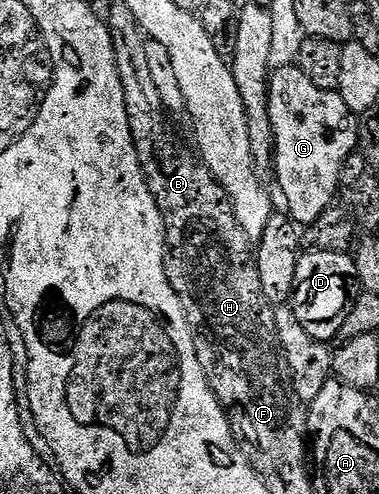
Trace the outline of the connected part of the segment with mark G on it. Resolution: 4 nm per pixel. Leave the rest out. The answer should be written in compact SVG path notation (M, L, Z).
M279 66L270 73L268 112L274 136L273 175L279 179L291 220L308 226L336 203L343 164L360 147L360 117L345 106L338 91L313 86L297 66Z

